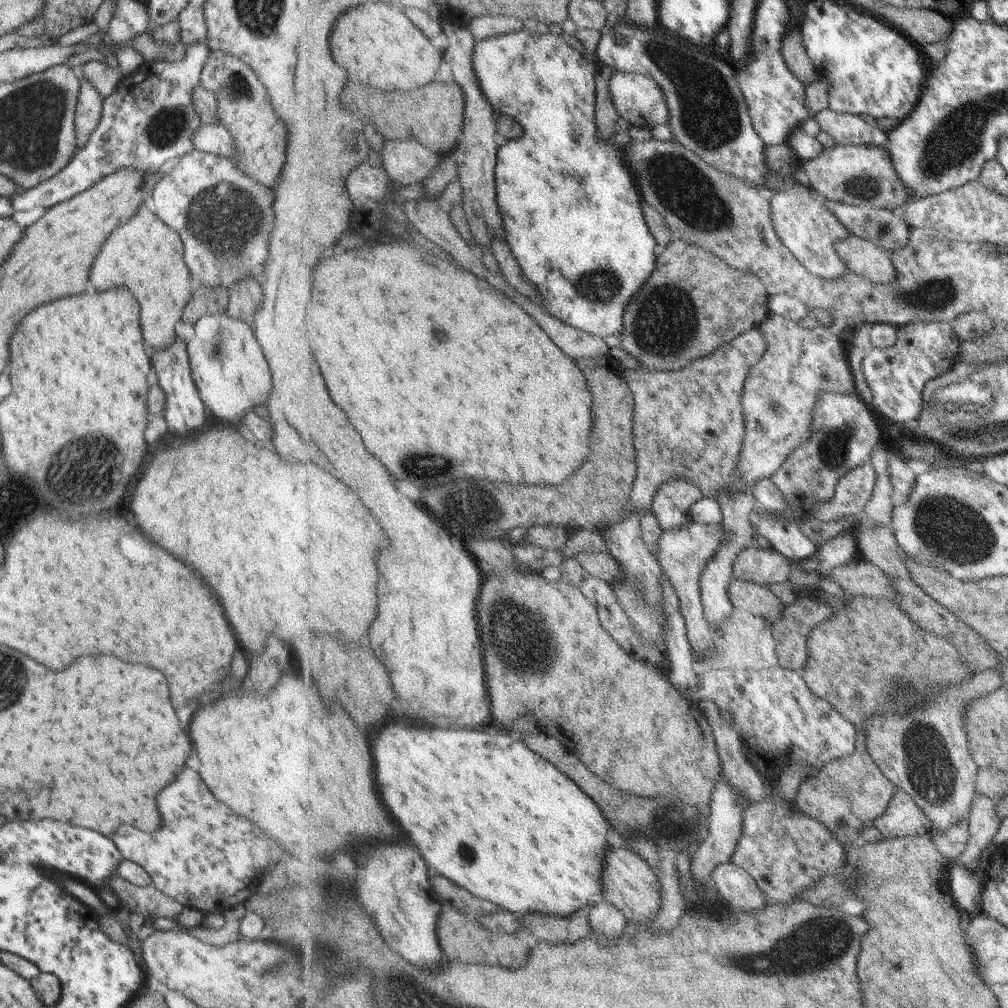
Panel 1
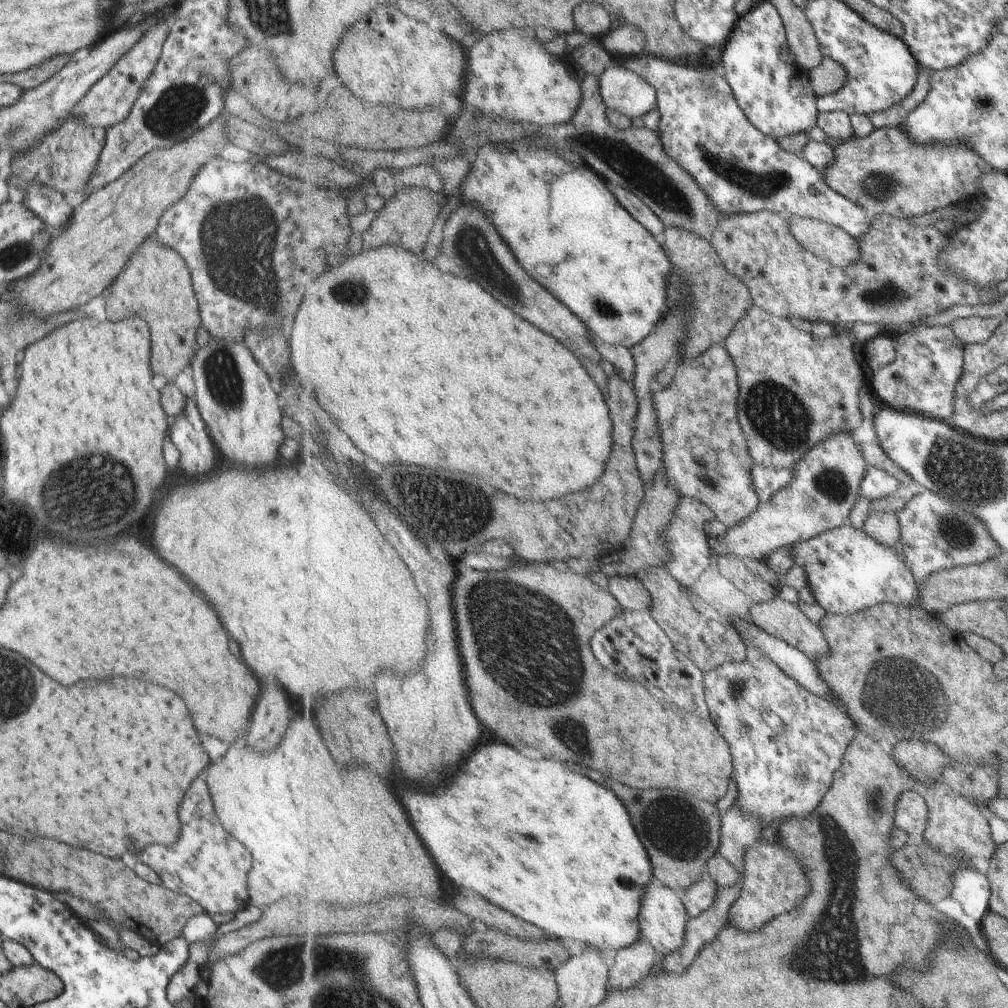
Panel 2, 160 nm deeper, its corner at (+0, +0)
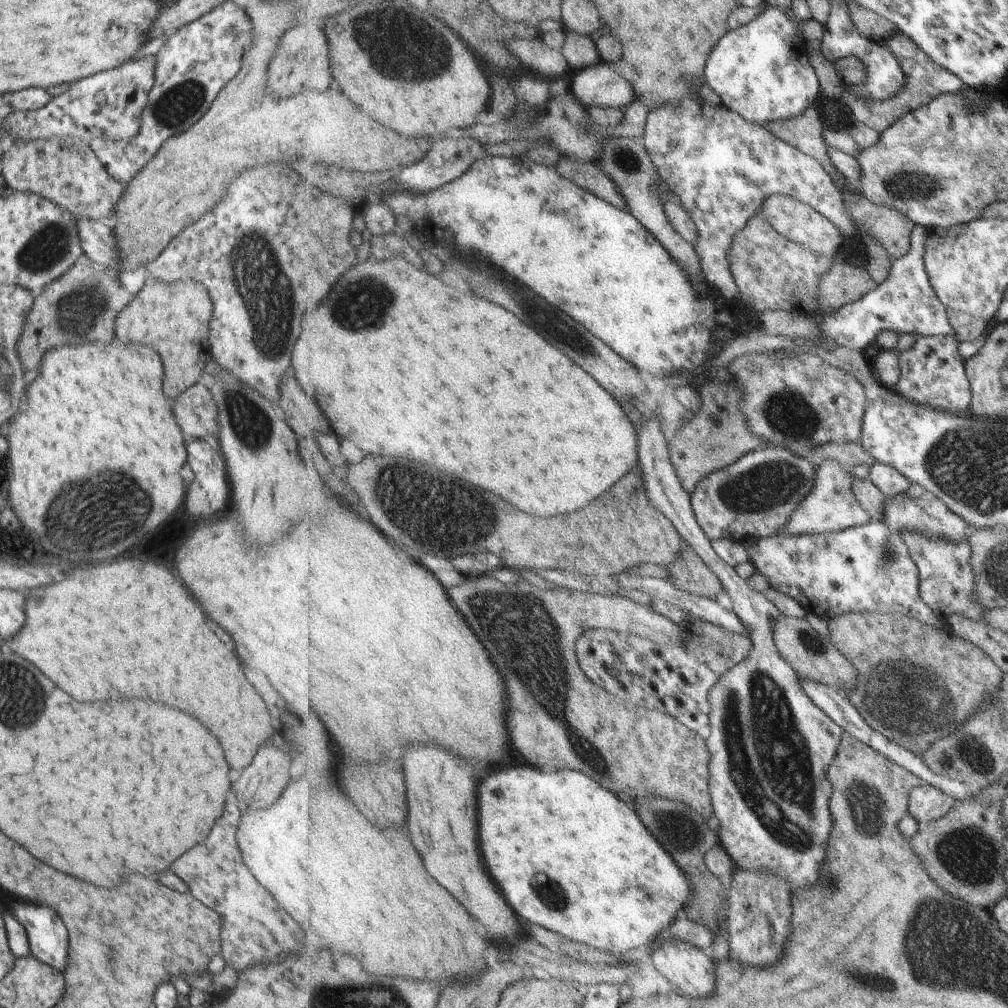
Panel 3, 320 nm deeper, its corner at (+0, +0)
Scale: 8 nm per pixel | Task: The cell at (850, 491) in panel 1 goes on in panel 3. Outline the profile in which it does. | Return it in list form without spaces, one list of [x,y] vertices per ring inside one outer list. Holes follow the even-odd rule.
[[[877,461],[869,468],[869,480],[889,498],[904,495],[911,488],[912,480],[893,466]]]

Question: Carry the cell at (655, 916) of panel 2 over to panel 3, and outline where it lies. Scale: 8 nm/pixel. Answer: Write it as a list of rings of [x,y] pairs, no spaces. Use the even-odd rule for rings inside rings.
[[[664,936],[659,938],[666,944],[658,948],[652,954],[653,965],[656,970],[669,980],[676,987],[675,991],[686,997],[694,999],[709,999],[718,994],[718,964],[713,960],[709,952],[687,943],[681,943],[676,939],[667,939]]]

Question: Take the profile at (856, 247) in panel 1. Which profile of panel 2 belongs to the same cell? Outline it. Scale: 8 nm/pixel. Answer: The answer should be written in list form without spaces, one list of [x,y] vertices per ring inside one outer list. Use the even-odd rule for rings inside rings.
[[[790,216],[789,230],[803,248],[840,267],[849,267],[861,258],[857,240],[844,228],[804,216]]]

